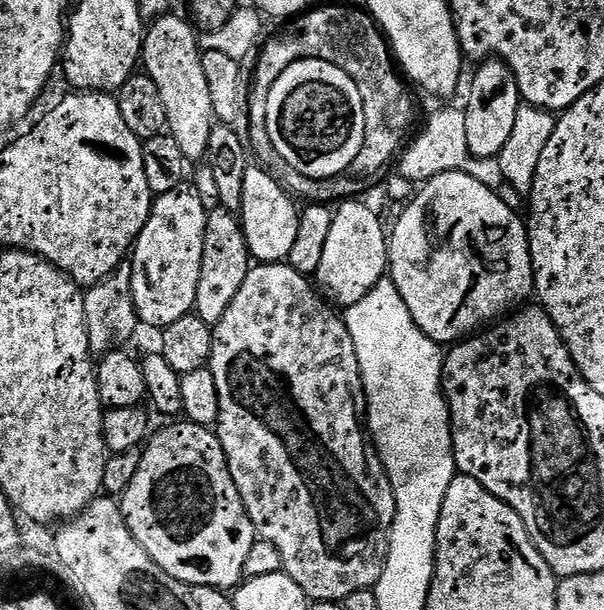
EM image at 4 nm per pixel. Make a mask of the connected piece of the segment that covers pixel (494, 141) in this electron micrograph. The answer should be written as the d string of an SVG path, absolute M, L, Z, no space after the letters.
M489 58L479 65L472 85L468 88L468 105L463 105L465 116L466 142L473 157L499 157L502 146L514 131L514 122L522 106L520 87L508 65L499 58Z

